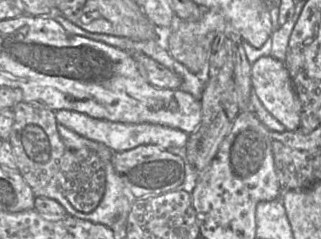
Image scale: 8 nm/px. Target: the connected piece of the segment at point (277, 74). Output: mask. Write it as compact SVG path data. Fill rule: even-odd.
M273 56L257 59L252 64L251 85L266 110L284 125L287 131L300 128L302 105L284 62Z

